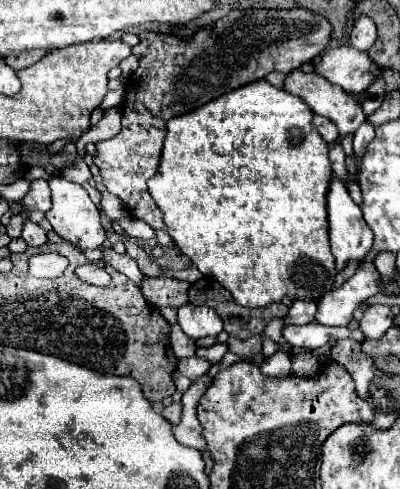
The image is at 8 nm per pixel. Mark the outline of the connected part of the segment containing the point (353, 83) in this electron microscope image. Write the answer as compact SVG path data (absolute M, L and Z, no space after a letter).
M340 46L326 50L316 62L314 72L338 84L348 94L360 94L368 88L380 68L368 58L366 52L354 50L352 46Z

